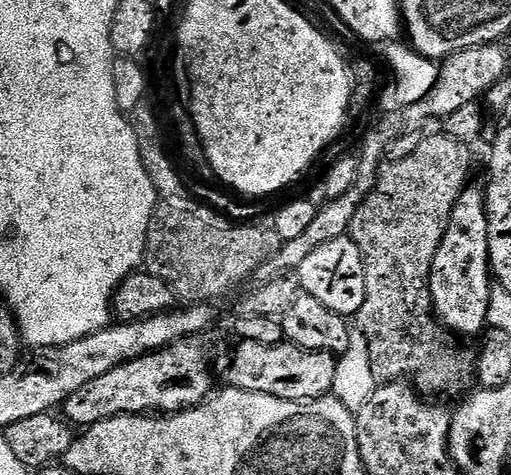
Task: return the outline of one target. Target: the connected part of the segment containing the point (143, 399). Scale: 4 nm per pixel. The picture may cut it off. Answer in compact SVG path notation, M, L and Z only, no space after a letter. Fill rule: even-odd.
M211 336L183 337L168 344L166 348L156 349L146 356L128 360L113 371L92 379L74 395L67 398L62 406L65 418L71 424L87 427L95 422L120 416L123 413L169 413L192 408L207 398L214 389L210 373L212 359Z

